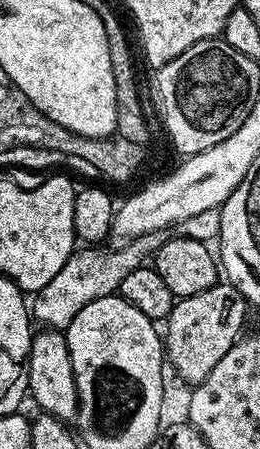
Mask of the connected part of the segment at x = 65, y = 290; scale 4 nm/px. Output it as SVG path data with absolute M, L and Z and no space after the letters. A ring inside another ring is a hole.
M163 232L145 233L141 237L128 239L122 243L121 248L111 250L101 250L105 248L81 248L74 251L67 262L63 264L63 268L59 270L58 275L47 284L45 288L36 293L36 300L33 300L31 306L32 319L41 324L42 327L66 331L70 326L74 316L96 299L103 296L116 293L129 271L144 265L148 259L152 257L162 246L165 236Z

